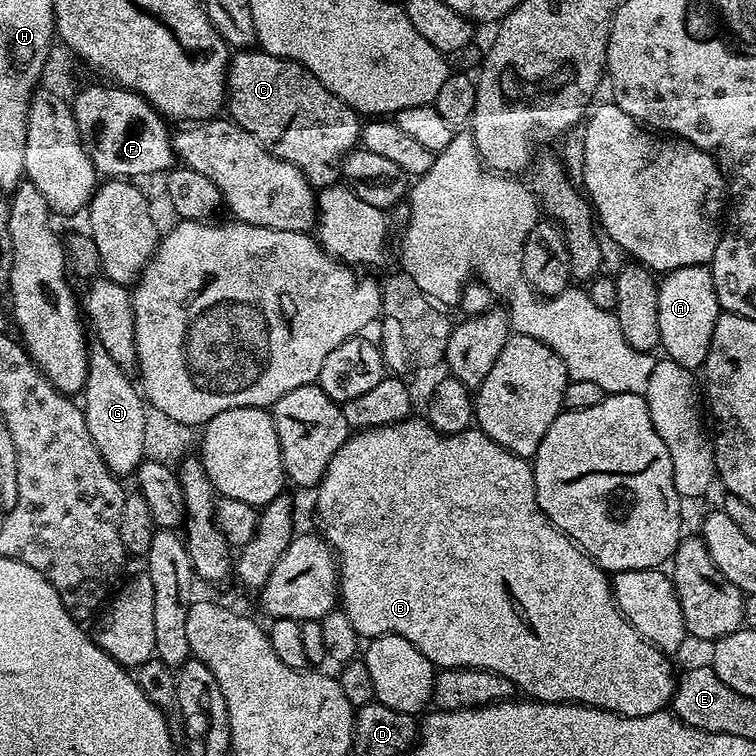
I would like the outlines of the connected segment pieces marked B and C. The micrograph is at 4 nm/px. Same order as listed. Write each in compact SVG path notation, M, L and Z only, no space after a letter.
M416 419L353 431L338 454L330 458L326 474L314 489L316 516L320 519L318 532L336 553L338 604L346 618L350 618L350 626L354 626L361 638L398 634L406 638L406 642L414 642L414 646L418 646L418 650L422 650L437 669L481 668L497 672L502 674L502 678L510 678L513 686L525 697L547 704L585 704L630 718L665 711L672 703L678 679L677 673L672 673L672 664L668 661L671 659L644 640L620 613L616 599L612 597L609 573L566 533L558 531L550 518L546 518L542 506L538 506L531 463L525 457L515 456L510 450L498 446L498 442L475 426L445 436L437 433L426 419Z
M236 50L228 62L226 112L242 130L246 130L270 154L298 166L313 189L330 188L341 179L340 165L348 153L360 144L361 117L349 104L339 100L308 68L263 50Z

